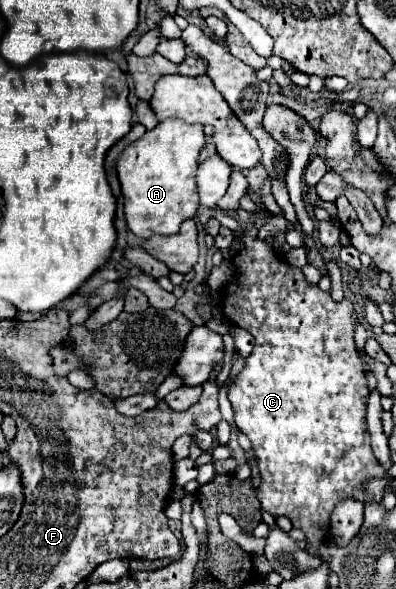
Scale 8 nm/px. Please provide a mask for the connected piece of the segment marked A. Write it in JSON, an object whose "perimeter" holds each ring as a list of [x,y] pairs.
{"perimeter":[[[164,120],[120,154],[116,170],[124,194],[124,214],[128,228],[138,238],[146,240],[156,234],[176,234],[184,220],[196,216],[200,206],[196,170],[204,140],[206,136],[200,124]]]}

